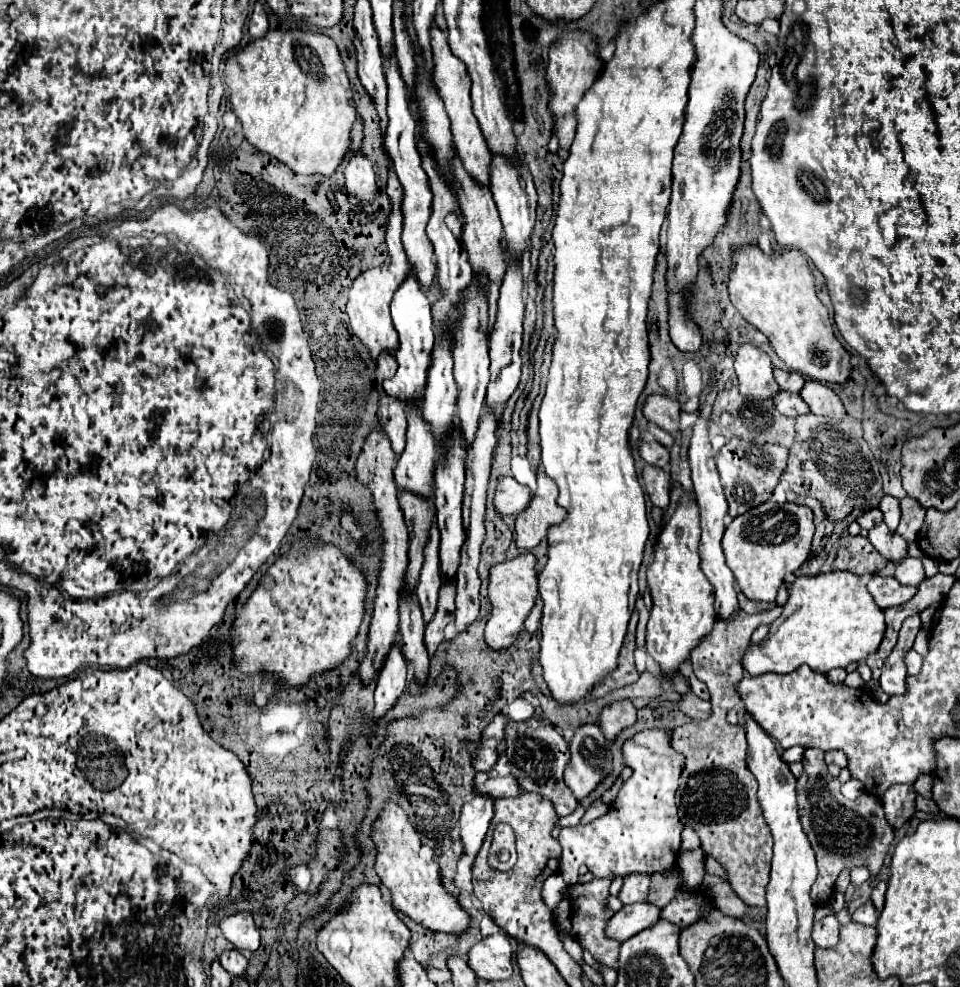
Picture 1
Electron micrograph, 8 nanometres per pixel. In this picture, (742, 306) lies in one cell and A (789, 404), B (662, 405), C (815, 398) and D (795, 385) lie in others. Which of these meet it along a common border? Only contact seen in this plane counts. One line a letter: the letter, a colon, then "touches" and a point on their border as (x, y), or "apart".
A: apart
B: apart
C: touches (815, 380)
D: touches (797, 373)

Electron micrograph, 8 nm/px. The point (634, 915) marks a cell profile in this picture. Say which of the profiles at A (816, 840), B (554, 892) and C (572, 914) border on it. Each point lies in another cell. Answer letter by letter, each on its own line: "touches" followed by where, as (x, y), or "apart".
A: apart
B: apart
C: touches (606, 936)

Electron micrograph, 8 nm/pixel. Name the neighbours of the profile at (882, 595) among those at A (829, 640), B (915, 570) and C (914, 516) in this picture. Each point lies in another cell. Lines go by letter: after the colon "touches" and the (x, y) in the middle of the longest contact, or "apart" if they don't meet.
A: touches (872, 595)
B: touches (905, 583)
C: apart

